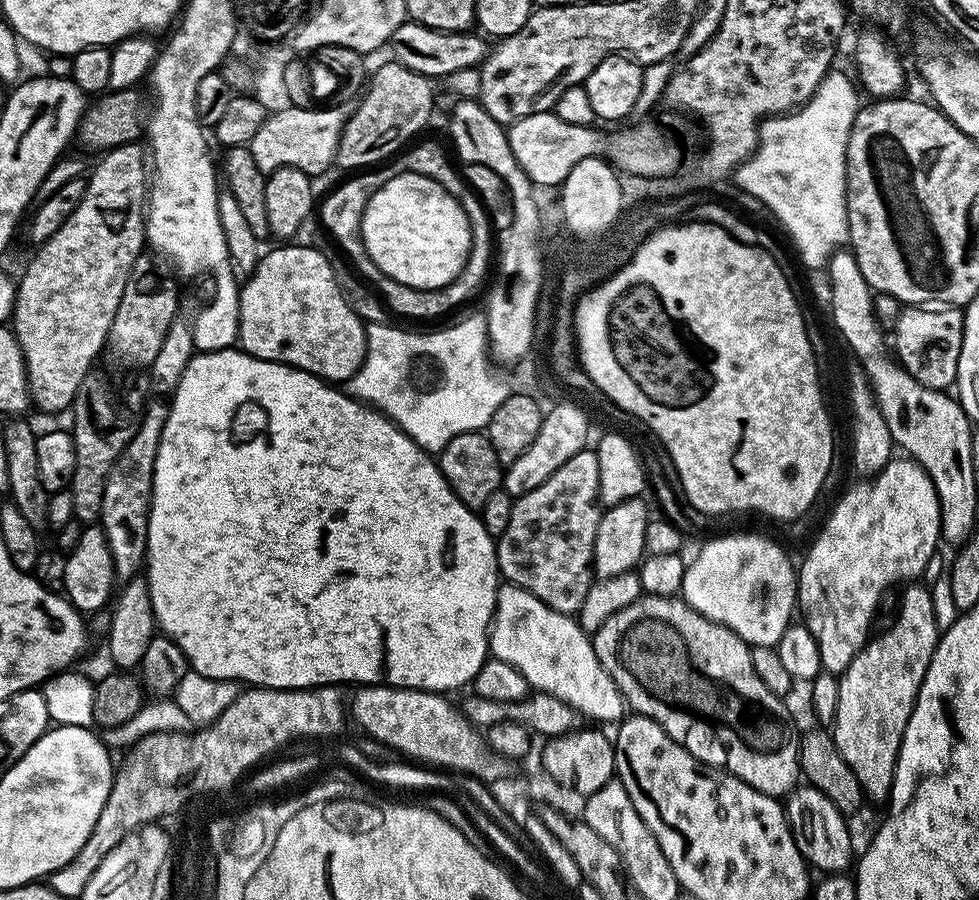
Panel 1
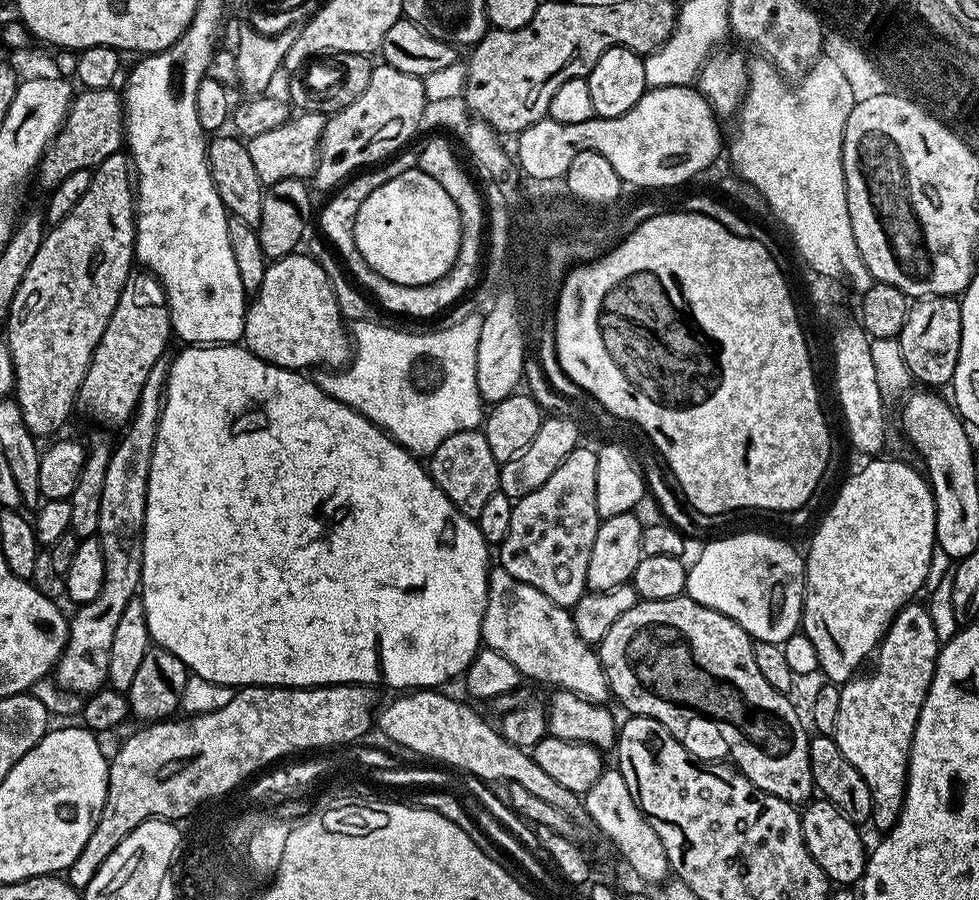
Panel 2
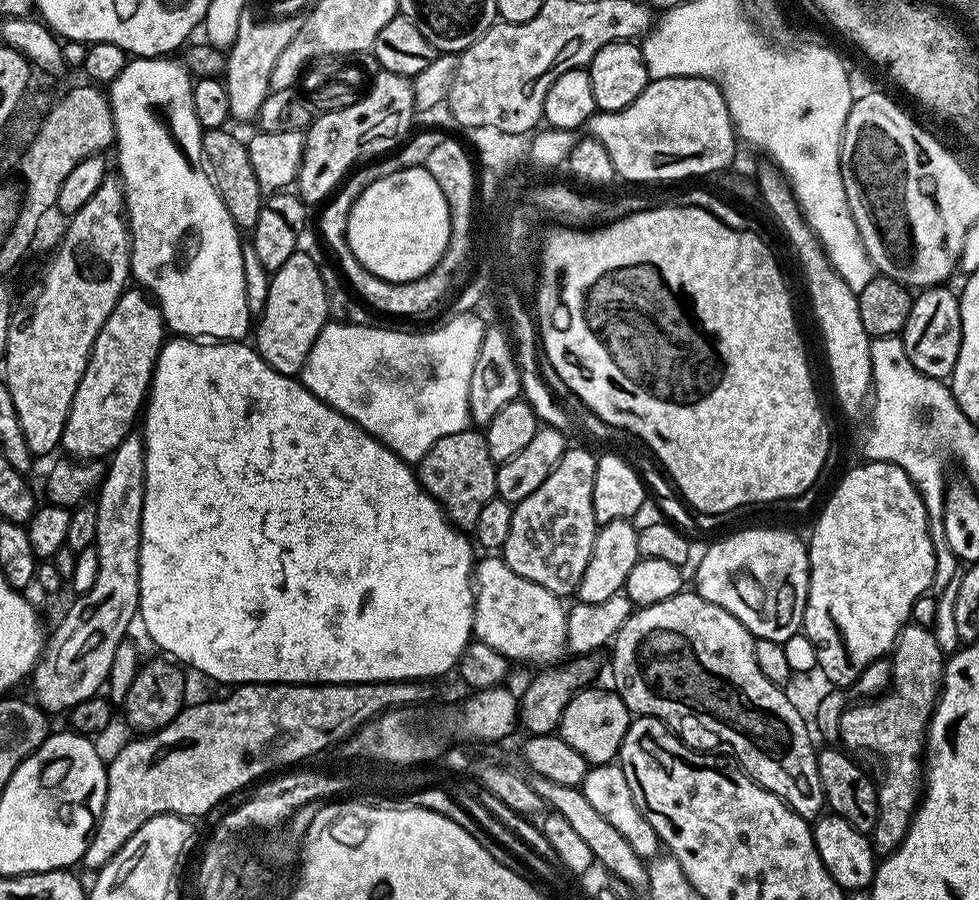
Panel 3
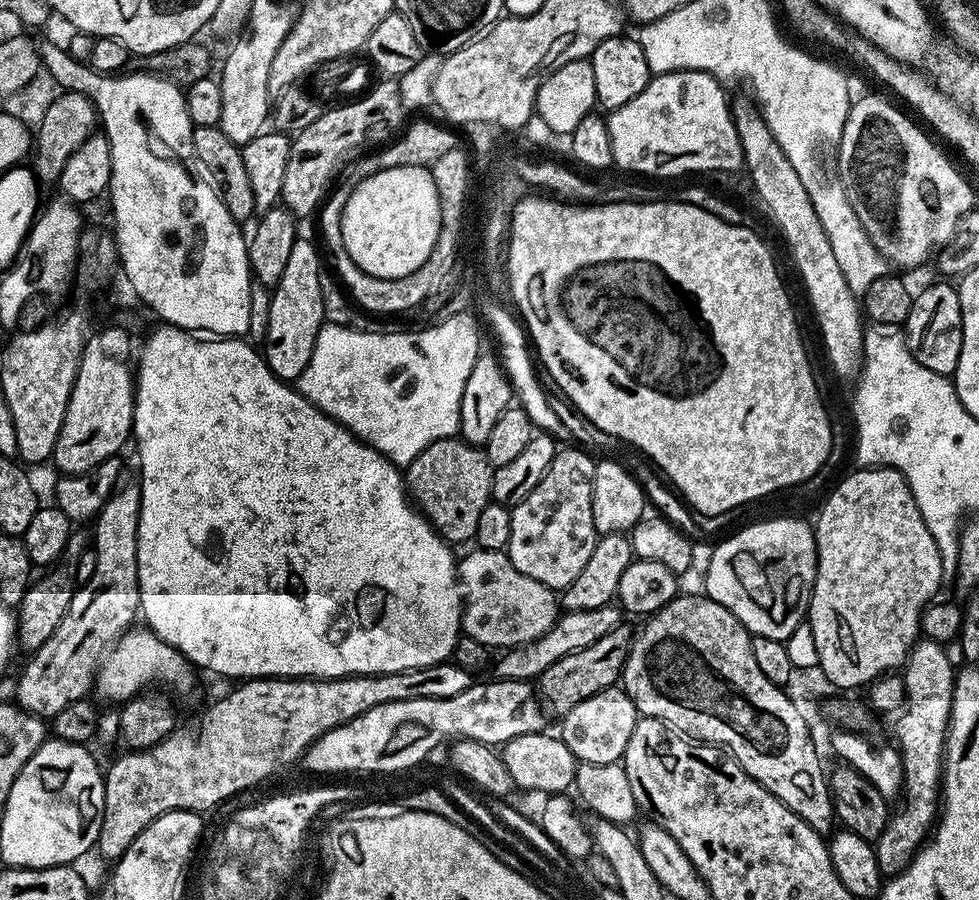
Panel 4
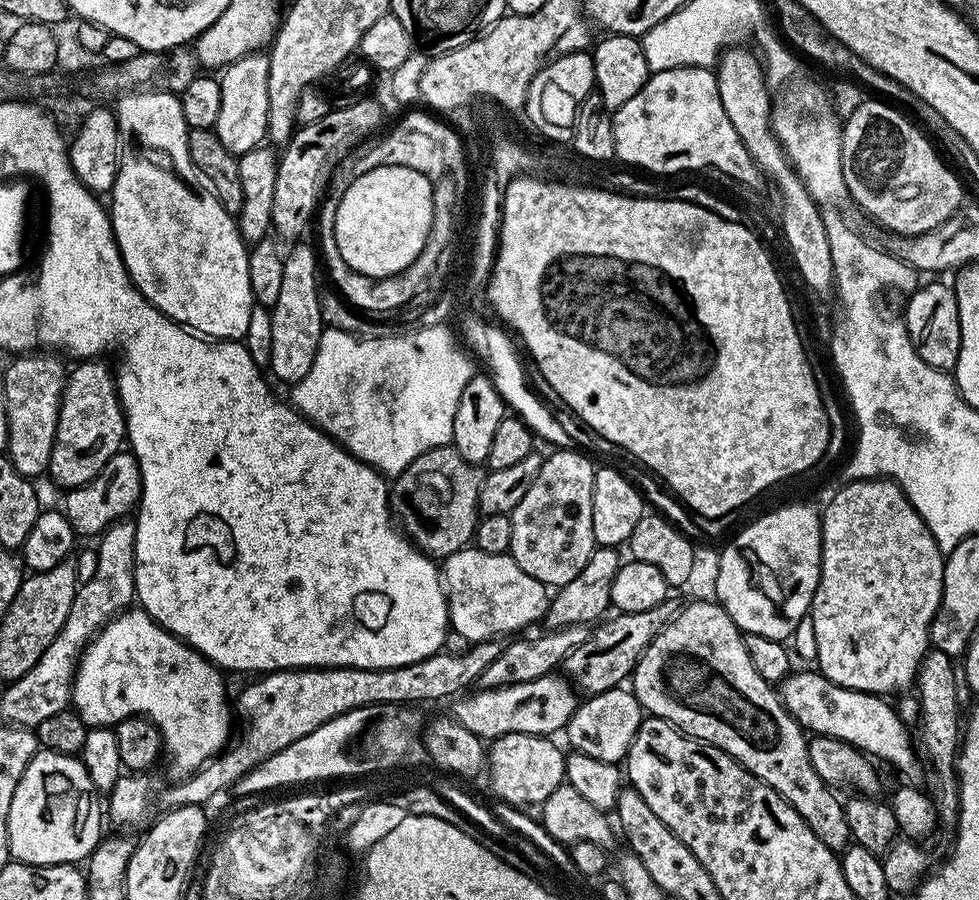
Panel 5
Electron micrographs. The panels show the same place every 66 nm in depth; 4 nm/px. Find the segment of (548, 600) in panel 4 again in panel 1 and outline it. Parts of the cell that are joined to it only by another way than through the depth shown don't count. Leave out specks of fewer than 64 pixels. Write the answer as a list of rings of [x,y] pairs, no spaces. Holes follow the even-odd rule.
[[[501,583],[496,591],[496,609],[488,629],[488,647],[495,659],[510,662],[510,666],[526,678],[529,689],[566,702],[581,717],[616,722],[625,715],[624,696],[602,662],[598,662],[592,636],[582,631],[569,613],[546,606],[546,602],[534,598],[534,594],[516,584]]]

